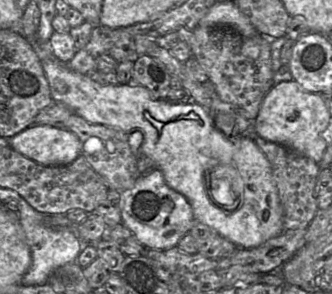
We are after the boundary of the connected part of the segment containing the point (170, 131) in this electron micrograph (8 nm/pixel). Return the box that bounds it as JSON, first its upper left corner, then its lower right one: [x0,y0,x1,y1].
[26,34,283,249]

